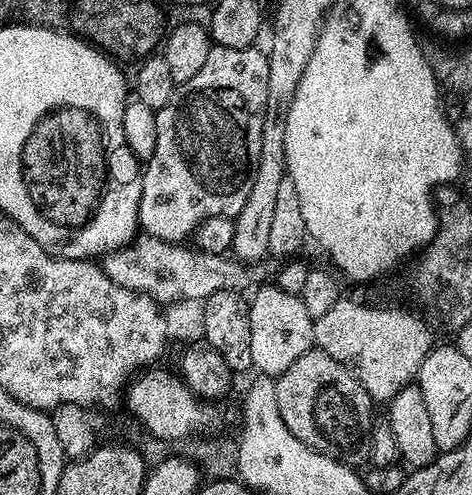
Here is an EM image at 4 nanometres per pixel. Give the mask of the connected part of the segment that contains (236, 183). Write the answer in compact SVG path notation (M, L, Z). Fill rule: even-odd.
M214 45L208 51L208 60L192 79L188 79L184 84L175 88L172 99L163 109L156 113L156 147L150 160L145 162L144 172L142 173L142 194L140 195L140 207L138 208L139 226L149 236L159 237L165 241L182 243L187 240L197 229L201 221L206 221L210 217L228 217L238 216L240 207L244 207L248 200L248 191L252 191L252 179L256 167L260 163L260 127L264 127L264 111L268 103L268 63L266 62L266 53L258 50L258 47L249 49L237 49L236 47L224 47L223 45Z

